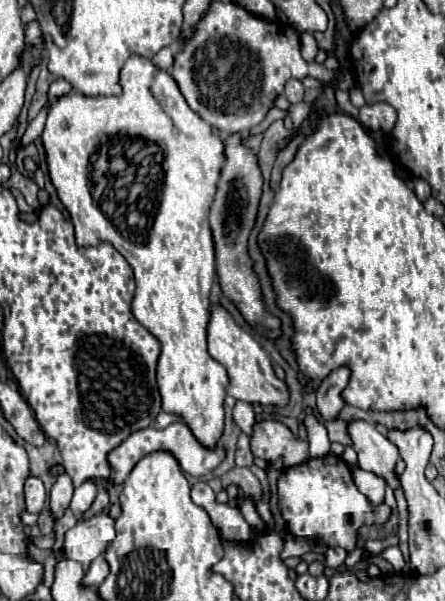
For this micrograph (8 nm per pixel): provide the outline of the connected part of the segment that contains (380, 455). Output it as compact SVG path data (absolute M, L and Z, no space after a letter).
M350 420L348 434L352 446L358 454L358 464L362 470L384 476L388 486L400 488L398 478L394 476L394 466L398 462L398 450L366 420Z

